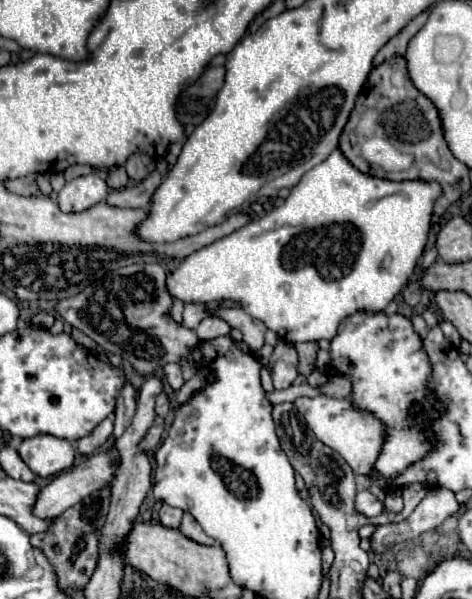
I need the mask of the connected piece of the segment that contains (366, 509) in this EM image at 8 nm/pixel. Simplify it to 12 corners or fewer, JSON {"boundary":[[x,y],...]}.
{"boundary":[[368,490],[356,494],[356,510],[366,518],[382,512],[382,502]]}

